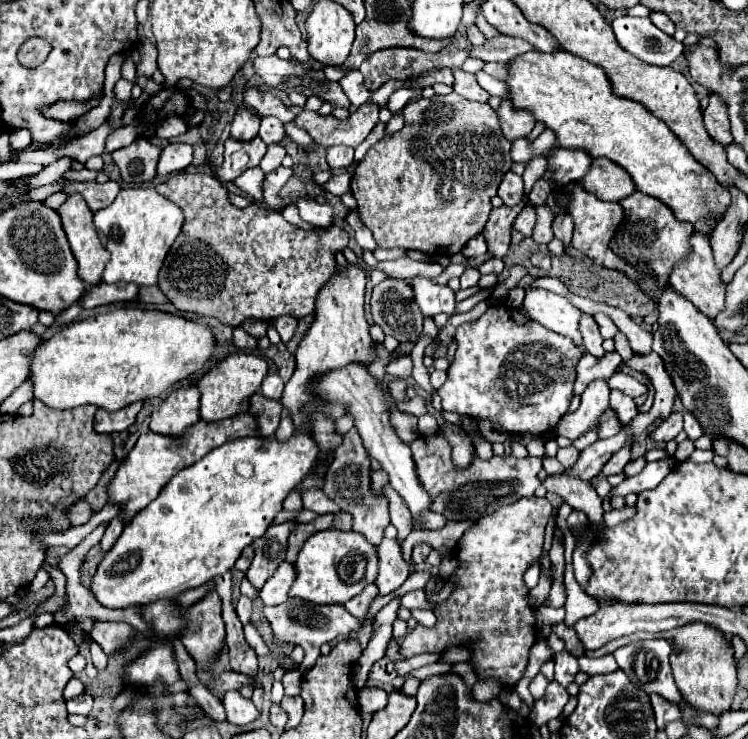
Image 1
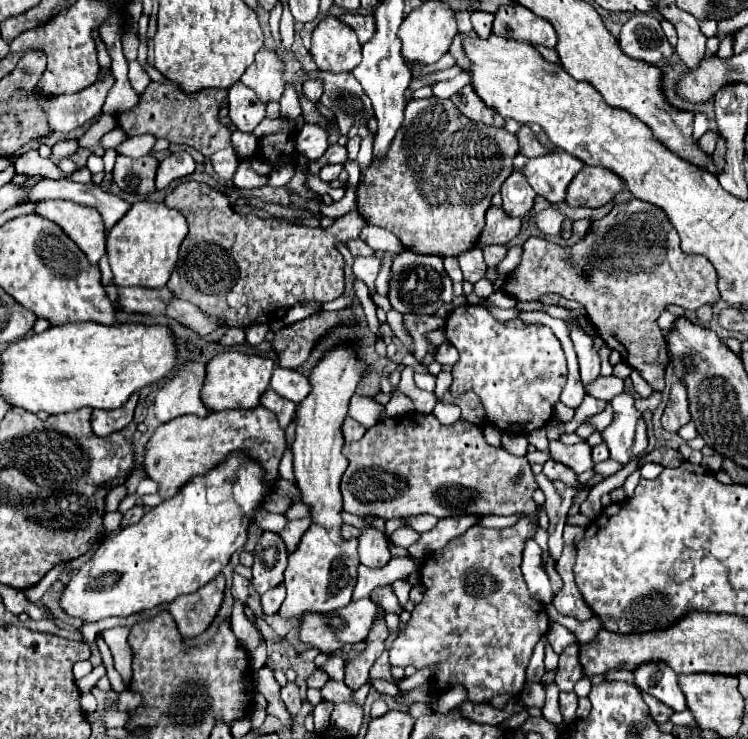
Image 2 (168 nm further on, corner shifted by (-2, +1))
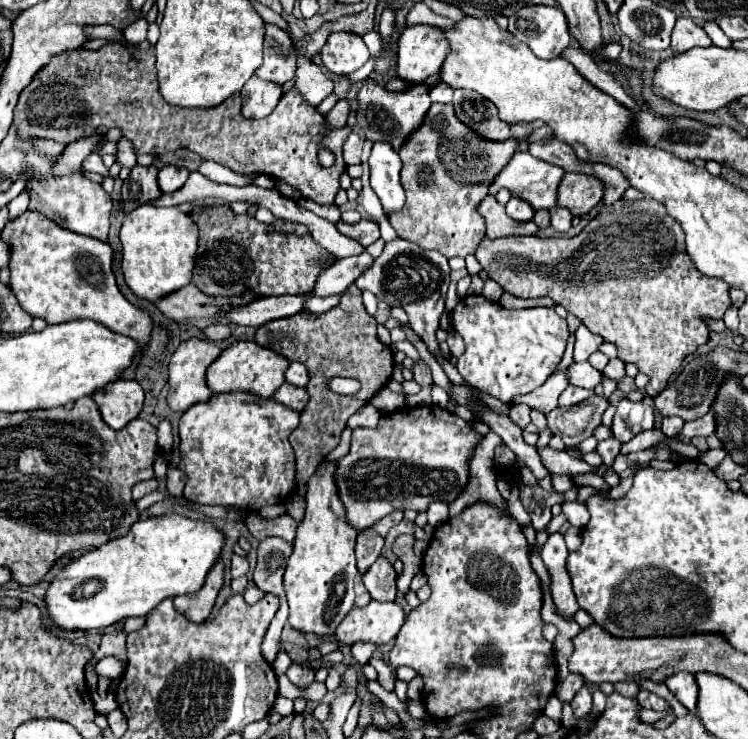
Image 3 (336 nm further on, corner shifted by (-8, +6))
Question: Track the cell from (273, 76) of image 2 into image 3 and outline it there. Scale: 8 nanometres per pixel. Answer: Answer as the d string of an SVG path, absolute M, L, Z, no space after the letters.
M266 24L264 38L264 62L256 70L256 76L268 82L284 84L294 78L296 72L296 54L290 50L292 40L278 26Z

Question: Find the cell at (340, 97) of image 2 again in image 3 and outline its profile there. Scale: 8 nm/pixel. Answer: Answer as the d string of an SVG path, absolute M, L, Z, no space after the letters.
M366 78L358 90L358 110L356 110L356 120L362 130L362 134L370 140L388 140L394 144L394 148L400 148L404 142L404 136L420 124L424 118L424 112L430 108L432 100L428 96L428 86L426 84L416 84L408 90L402 92L390 92L384 86L380 86L376 80Z

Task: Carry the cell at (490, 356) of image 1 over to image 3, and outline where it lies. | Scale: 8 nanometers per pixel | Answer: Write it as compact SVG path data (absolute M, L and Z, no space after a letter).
M474 294L458 300L452 326L466 344L466 352L456 362L458 372L468 384L504 404L514 404L516 396L542 386L562 362L568 344L566 320L552 308L506 310L498 302Z

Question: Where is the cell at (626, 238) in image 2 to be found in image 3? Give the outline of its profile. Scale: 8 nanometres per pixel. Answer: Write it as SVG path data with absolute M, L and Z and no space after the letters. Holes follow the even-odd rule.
M644 198L638 202L622 204L626 212L616 212L620 202L612 208L602 208L602 212L592 218L586 228L574 238L540 238L540 236L508 236L508 238L484 238L476 250L476 258L492 280L496 280L506 292L518 298L552 298L562 304L570 314L578 316L582 324L600 334L606 342L616 344L618 358L636 364L650 382L646 386L648 396L658 396L670 376L680 368L682 360L692 354L700 344L708 340L708 326L700 320L702 316L722 318L732 306L730 286L724 280L704 276L684 246L684 230L666 212L664 204ZM644 228L646 236L632 238L632 232Z

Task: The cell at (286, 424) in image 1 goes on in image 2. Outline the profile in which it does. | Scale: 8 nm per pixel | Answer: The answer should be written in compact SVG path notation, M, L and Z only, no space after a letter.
M286 448L279 465L279 475L286 480L294 480L293 454L290 448Z

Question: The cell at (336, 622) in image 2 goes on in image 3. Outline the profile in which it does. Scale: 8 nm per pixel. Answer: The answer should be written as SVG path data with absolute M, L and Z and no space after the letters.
M372 600L364 608L354 606L338 624L334 638L346 646L352 646L358 640L382 646L398 634L402 624L404 612L400 604Z

